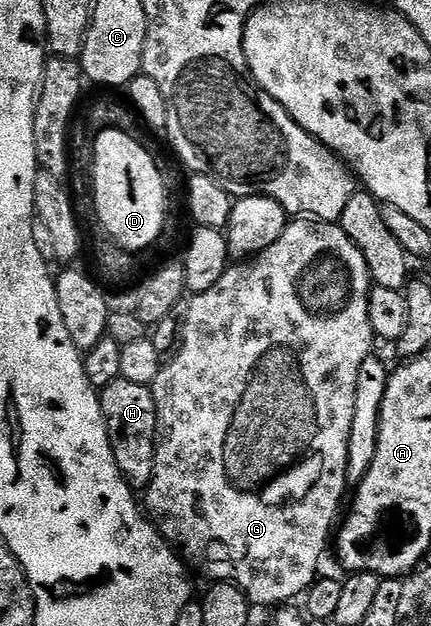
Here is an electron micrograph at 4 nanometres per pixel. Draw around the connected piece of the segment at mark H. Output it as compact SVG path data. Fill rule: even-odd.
M116 379L111 385L100 388L101 408L115 453L115 461L121 476L134 489L148 487L155 473L155 449L157 448L157 410L152 386L144 387L135 381Z

